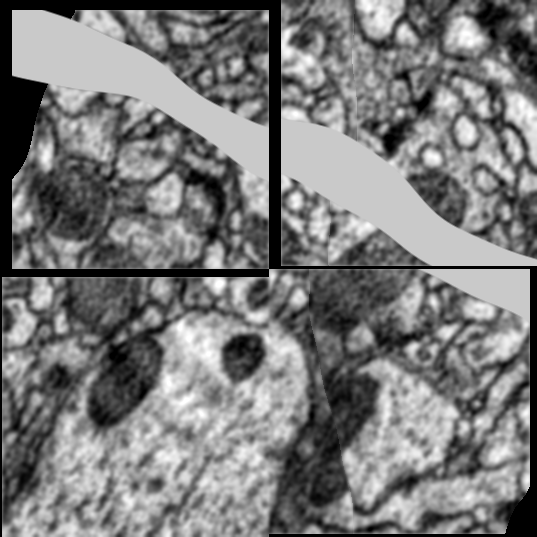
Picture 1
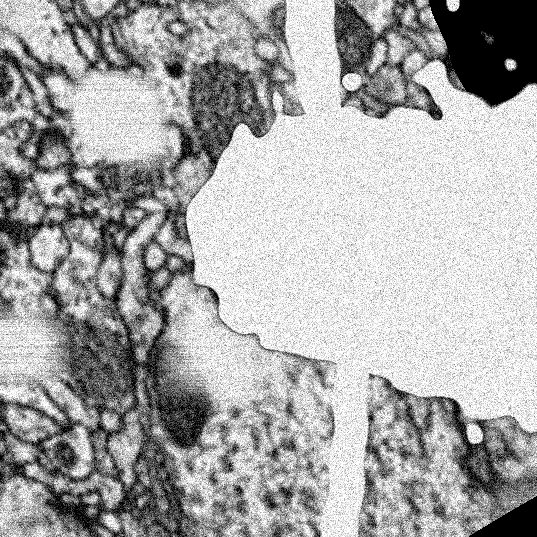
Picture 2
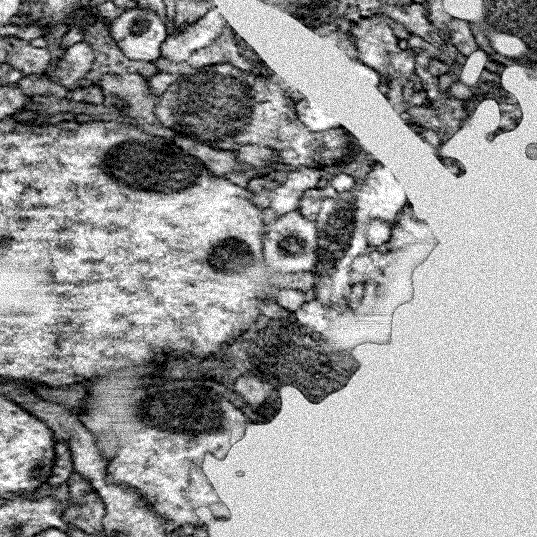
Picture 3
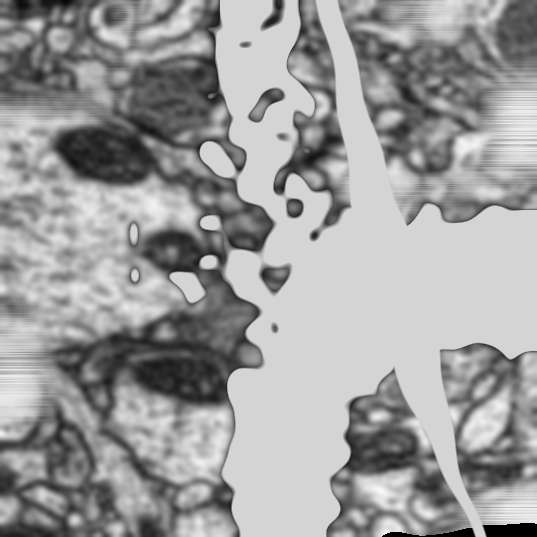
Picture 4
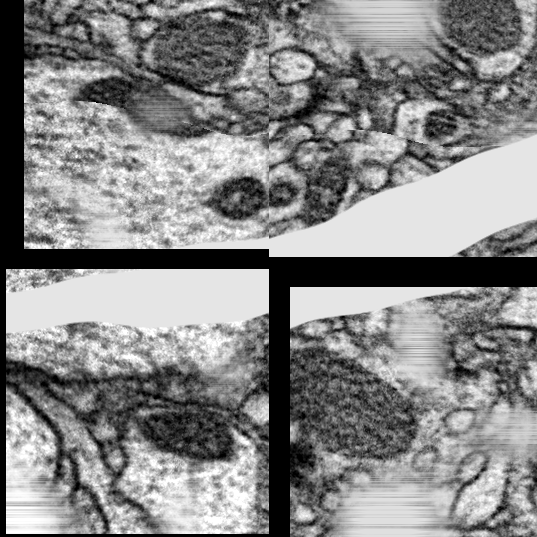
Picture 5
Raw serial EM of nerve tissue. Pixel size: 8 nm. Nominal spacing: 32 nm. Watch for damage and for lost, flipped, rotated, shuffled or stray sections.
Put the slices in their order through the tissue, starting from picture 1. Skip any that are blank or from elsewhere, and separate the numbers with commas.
1, 3, 5, 4, 2

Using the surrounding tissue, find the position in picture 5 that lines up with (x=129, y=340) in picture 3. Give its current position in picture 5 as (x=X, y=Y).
(x=137, y=351)

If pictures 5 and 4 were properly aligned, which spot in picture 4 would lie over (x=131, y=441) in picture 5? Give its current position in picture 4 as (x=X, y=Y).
(x=117, y=385)

